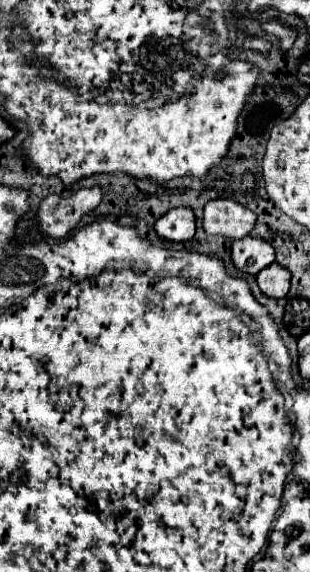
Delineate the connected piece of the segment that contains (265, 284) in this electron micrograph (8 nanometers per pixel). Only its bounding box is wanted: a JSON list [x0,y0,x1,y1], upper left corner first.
[256,262,290,298]

